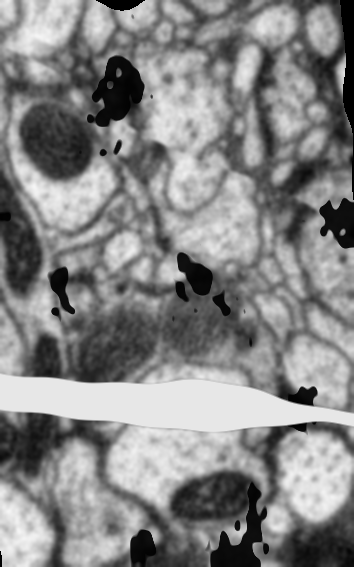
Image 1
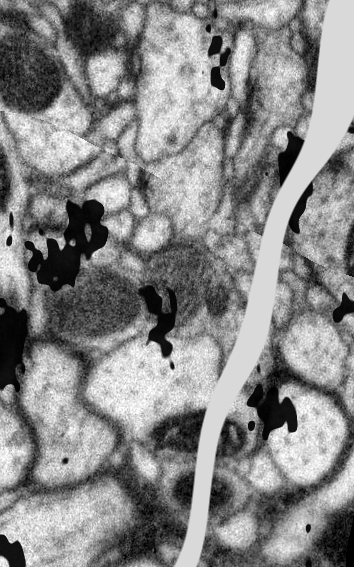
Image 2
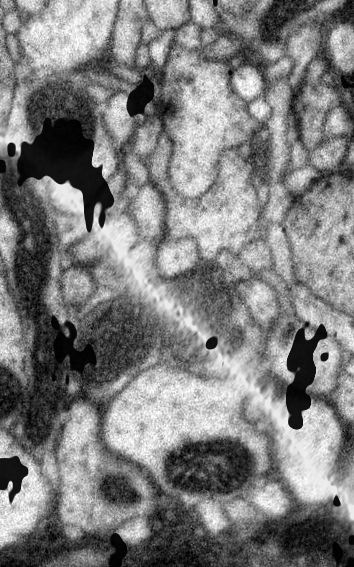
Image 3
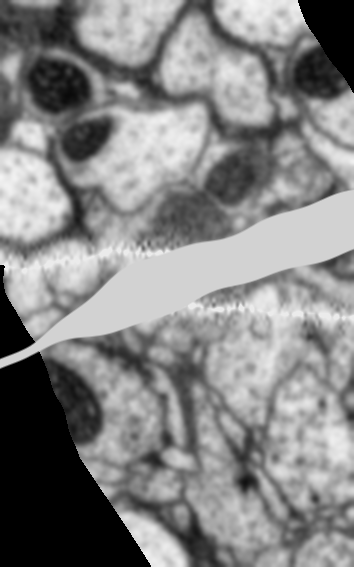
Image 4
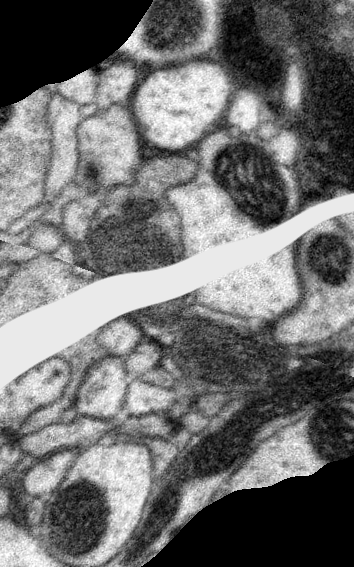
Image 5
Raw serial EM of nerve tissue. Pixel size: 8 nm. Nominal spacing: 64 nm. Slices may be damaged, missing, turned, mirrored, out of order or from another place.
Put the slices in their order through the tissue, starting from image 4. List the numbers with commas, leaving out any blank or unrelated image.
4, 2, 1, 3, 5

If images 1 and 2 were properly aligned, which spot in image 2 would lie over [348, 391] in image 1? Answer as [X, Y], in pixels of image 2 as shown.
[340, 365]

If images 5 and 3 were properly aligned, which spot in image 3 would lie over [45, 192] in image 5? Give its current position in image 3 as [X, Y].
[291, 278]

